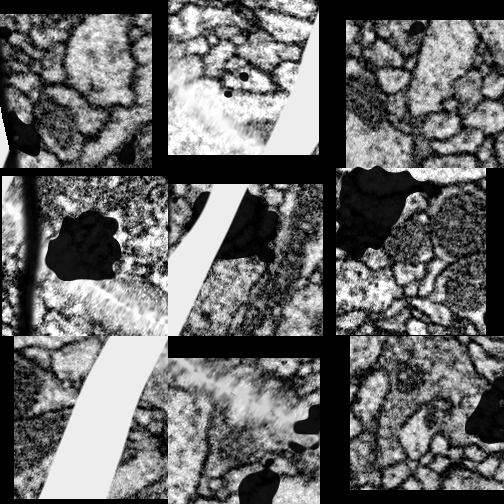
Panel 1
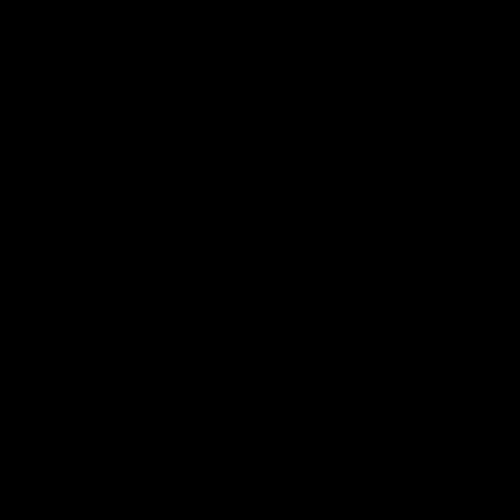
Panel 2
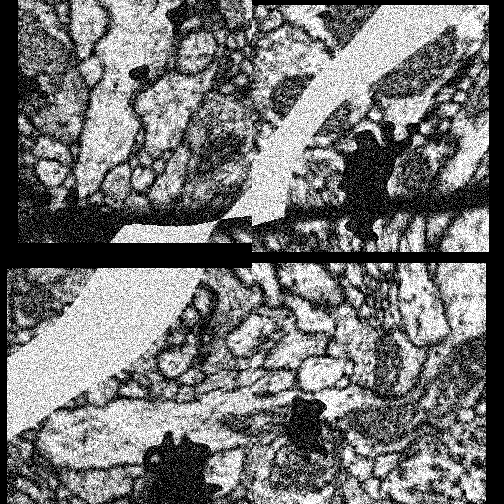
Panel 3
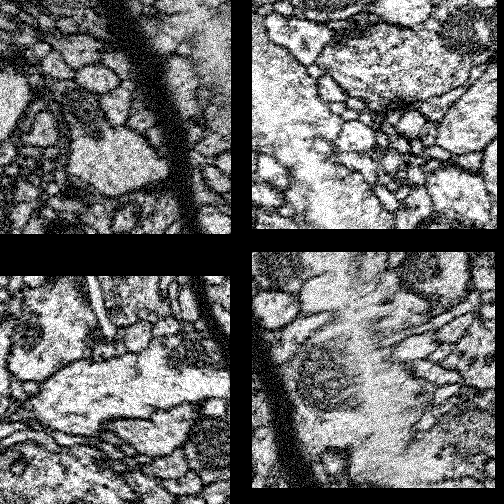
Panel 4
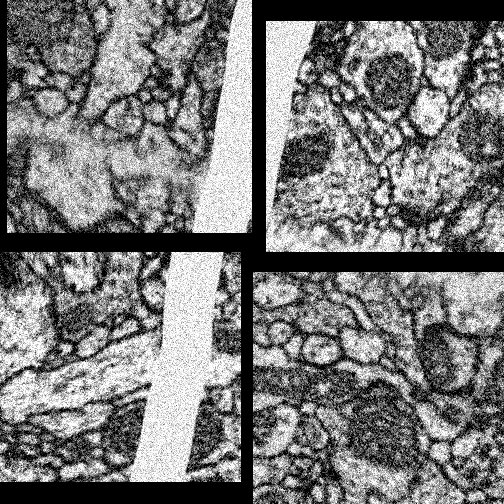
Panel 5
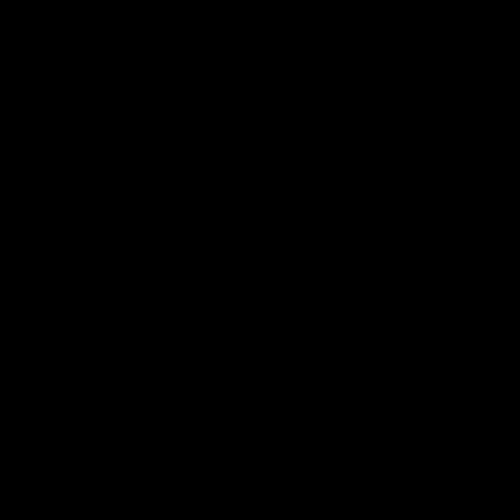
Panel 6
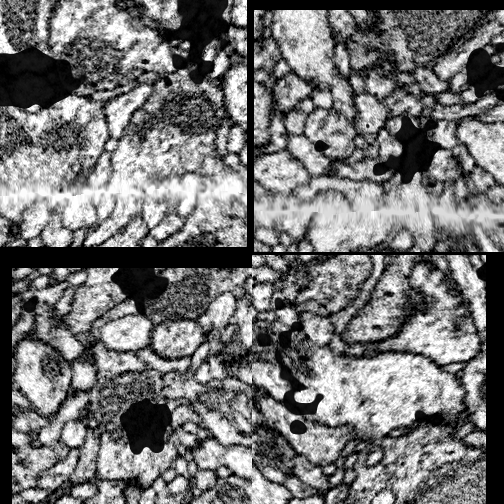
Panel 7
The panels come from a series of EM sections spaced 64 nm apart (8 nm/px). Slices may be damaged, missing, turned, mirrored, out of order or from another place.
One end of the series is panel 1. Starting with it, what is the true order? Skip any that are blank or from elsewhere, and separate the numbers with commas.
1, 3, 5, 4, 7

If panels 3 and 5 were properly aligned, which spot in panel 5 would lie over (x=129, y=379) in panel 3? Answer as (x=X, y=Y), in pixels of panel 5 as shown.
(x=118, y=320)

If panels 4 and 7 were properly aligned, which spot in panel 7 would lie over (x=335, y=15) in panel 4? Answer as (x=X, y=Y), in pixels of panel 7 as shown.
(x=89, y=93)

